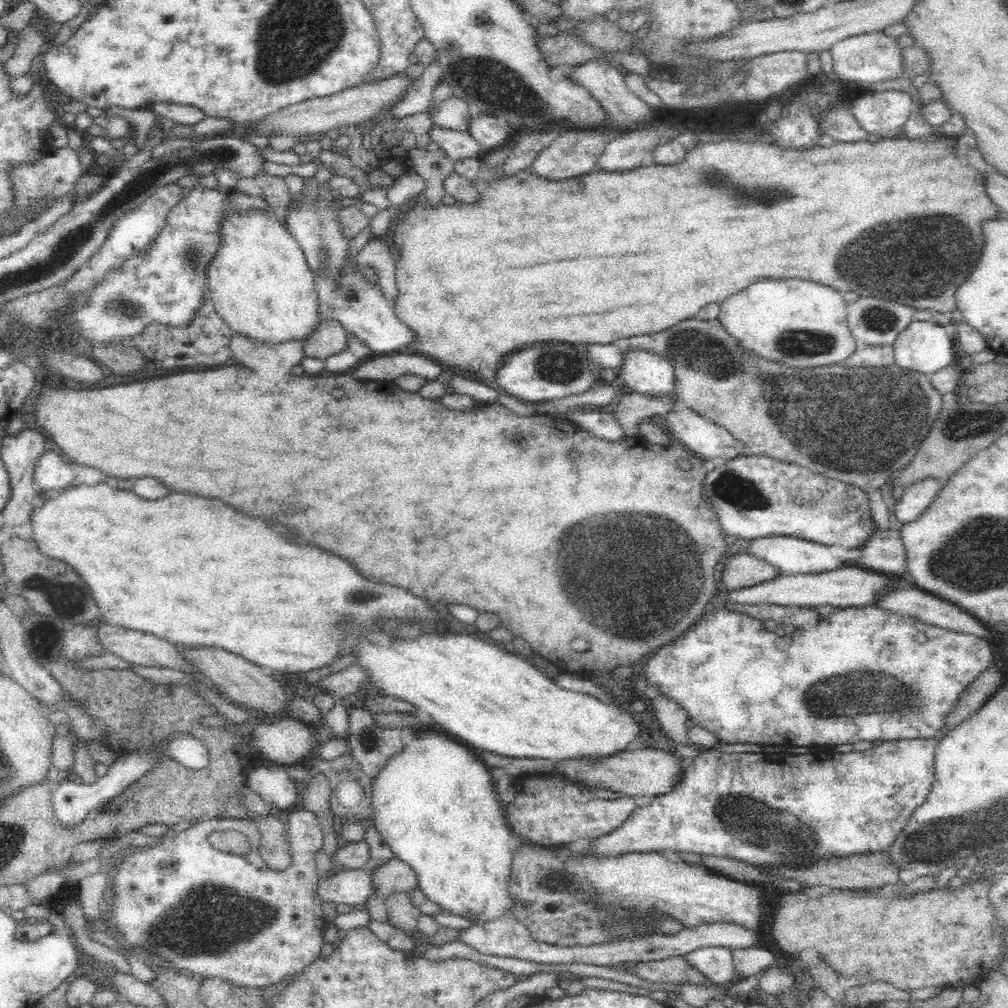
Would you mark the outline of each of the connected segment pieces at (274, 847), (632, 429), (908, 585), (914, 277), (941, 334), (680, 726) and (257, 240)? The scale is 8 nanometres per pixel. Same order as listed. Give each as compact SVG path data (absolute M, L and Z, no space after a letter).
M245 809L244 818L250 819L261 830L261 855L266 864L274 870L282 870L288 866L290 855L283 842L284 820L280 814L260 814Z
M626 390L606 409L620 423L625 436L633 436L638 434L641 422L652 416L665 416L675 409L675 405L666 399L644 397L636 391Z
M848 563L845 566L827 572L817 574L790 574L780 575L778 579L766 584L758 584L752 588L736 590L732 594L726 594L726 602L747 606L764 602L780 606L802 606L814 608L820 605L833 607L858 607L876 605L886 594L892 594L898 588L915 589L915 582L904 579L898 575L886 575L878 571L870 571L868 567Z
M935 130L934 134L924 139L910 139L910 137L902 134L896 137L881 138L878 142L868 142L868 140L862 140L861 142L833 142L830 141L827 145L820 148L814 148L814 150L806 152L790 152L788 150L782 150L773 146L772 144L762 144L762 142L736 142L733 138L709 138L708 142L698 141L698 146L688 152L688 156L680 164L667 164L667 165L651 165L642 166L641 164L629 171L621 173L617 172L604 172L604 171L592 171L586 174L575 176L569 179L561 181L546 181L544 179L538 179L536 177L530 177L526 175L524 171L520 171L514 176L490 183L483 189L483 201L476 205L476 208L469 208L462 203L456 203L452 201L445 201L440 205L438 210L426 207L426 204L416 204L413 209L410 209L407 215L400 221L396 221L392 227L394 232L395 242L398 246L401 245L400 264L397 263L397 269L395 277L398 282L398 288L400 288L400 298L397 298L394 309L397 317L404 323L406 323L412 330L417 332L419 341L417 342L417 348L414 348L414 352L425 354L426 356L433 357L434 360L438 360L440 363L445 364L449 368L460 368L470 370L470 372L480 372L488 378L496 378L499 368L514 354L522 352L522 349L526 347L532 347L536 343L546 342L558 342L568 344L621 344L622 340L633 336L640 336L646 334L652 334L653 332L660 332L670 328L683 320L688 318L697 317L698 312L704 304L708 302L722 302L726 300L728 296L740 292L742 288L748 288L750 284L766 278L766 280L780 280L780 278L800 279L800 280L812 280L814 282L820 282L822 284L828 284L836 290L853 290L857 292L859 296L878 296L886 300L893 300L906 306L914 306L917 309L928 308L931 310L938 310L938 312L952 312L957 310L956 291L970 278L972 270L978 266L980 262L980 256L982 256L982 248L986 244L984 240L984 222L990 222L990 220L1002 220L1002 216L1006 216L1004 211L1000 210L998 205L992 202L992 197L988 196L986 192L986 176L982 170L978 170L972 162L970 162L970 156L958 156L958 138L953 135L944 135L938 130Z
M914 320L893 344L896 364L929 375L954 362L954 344L948 326Z
M664 694L656 696L652 700L652 706L654 706L654 713L661 730L677 744L688 744L687 728L684 726L689 718L687 710L674 699L668 699L668 696Z
M232 216L223 226L223 246L209 268L211 301L216 312L236 335L266 347L287 342L303 346L314 336L321 323L316 273L310 268L301 244L273 216Z

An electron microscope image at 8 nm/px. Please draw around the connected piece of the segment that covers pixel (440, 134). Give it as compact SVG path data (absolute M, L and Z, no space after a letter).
M433 126L430 133L432 141L440 146L441 152L448 161L456 162L474 157L484 158L488 153L469 132L439 129Z

